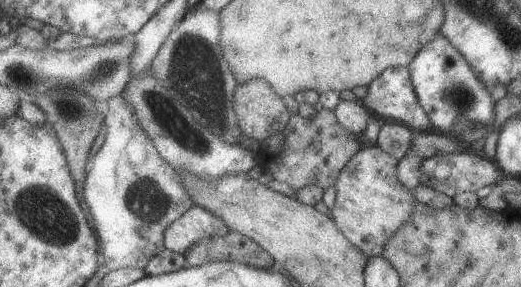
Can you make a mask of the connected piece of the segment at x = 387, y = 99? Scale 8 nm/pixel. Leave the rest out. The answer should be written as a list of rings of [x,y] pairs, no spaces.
[[[406,66],[383,69],[382,73],[367,85],[367,94],[361,102],[370,113],[386,121],[400,122],[412,130],[418,129],[421,132],[434,131],[430,118],[418,103]]]

